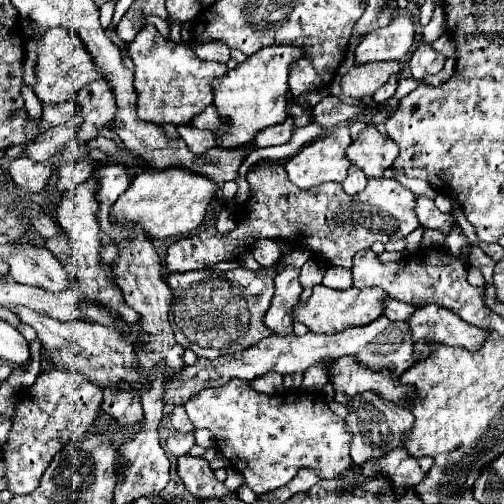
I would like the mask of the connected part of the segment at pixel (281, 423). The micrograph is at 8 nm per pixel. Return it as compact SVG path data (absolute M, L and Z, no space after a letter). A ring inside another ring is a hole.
M234 379L220 387L202 389L202 393L196 393L190 401L184 403L184 409L194 427L206 427L212 431L216 439L216 449L244 475L246 485L256 495L264 495L286 485L298 473L300 467L312 467L322 479L334 479L338 477L338 473L342 473L352 465L350 459L352 433L346 429L346 423L340 417L336 417L330 411L328 403L318 395L304 391L284 391L276 395L266 395L254 391L250 383Z

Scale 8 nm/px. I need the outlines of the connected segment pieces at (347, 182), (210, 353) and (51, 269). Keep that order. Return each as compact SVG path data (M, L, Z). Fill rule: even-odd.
M350 165L348 167L348 175L342 181L342 187L344 187L344 191L348 195L354 195L354 193L358 193L358 191L362 191L366 187L366 179L368 177L362 173L362 169L358 169L356 165Z
M244 267L232 271L190 271L190 273L172 273L166 277L168 287L172 289L170 303L170 327L176 335L176 341L184 349L192 349L198 357L214 359L228 353L238 353L256 345L260 339L270 335L270 329L262 325L272 295L274 295L274 271L272 267L250 271Z
M18 243L16 253L4 259L10 265L10 277L16 283L44 287L48 291L66 289L66 273L62 263L44 247Z

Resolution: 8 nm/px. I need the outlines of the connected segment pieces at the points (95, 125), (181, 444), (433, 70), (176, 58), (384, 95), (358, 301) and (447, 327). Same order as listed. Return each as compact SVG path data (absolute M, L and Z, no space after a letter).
M96 80L92 85L84 87L84 91L78 93L76 113L82 117L82 125L76 131L76 141L80 145L96 139L104 129L104 125L114 121L116 101L104 80Z
M188 433L188 435L170 435L168 441L166 441L166 449L174 455L174 457L180 457L180 455L186 455L190 451L190 447L194 445L194 435Z
M422 43L410 57L410 71L412 77L426 77L426 75L436 75L442 71L446 57L438 51L434 51L428 43Z
M144 25L138 31L134 41L128 45L128 53L136 65L134 89L138 95L138 117L156 125L190 123L194 115L202 113L214 101L212 81L228 71L228 67L222 63L198 59L188 43L174 43L170 39L164 39L154 25Z
M390 75L390 79L374 93L374 101L376 103L384 103L386 99L390 99L396 93L396 85L398 85L398 77L396 75Z
M316 285L312 289L310 299L298 301L292 309L292 319L304 323L310 331L314 333L334 333L334 331L344 331L348 327L362 327L372 323L382 315L382 305L380 301L386 299L386 295L378 287L366 287L366 289L328 289L324 285Z
M438 305L416 307L416 311L408 317L408 327L412 331L412 339L430 339L434 343L448 343L464 349L478 349L486 339L486 331L466 325L456 313Z

